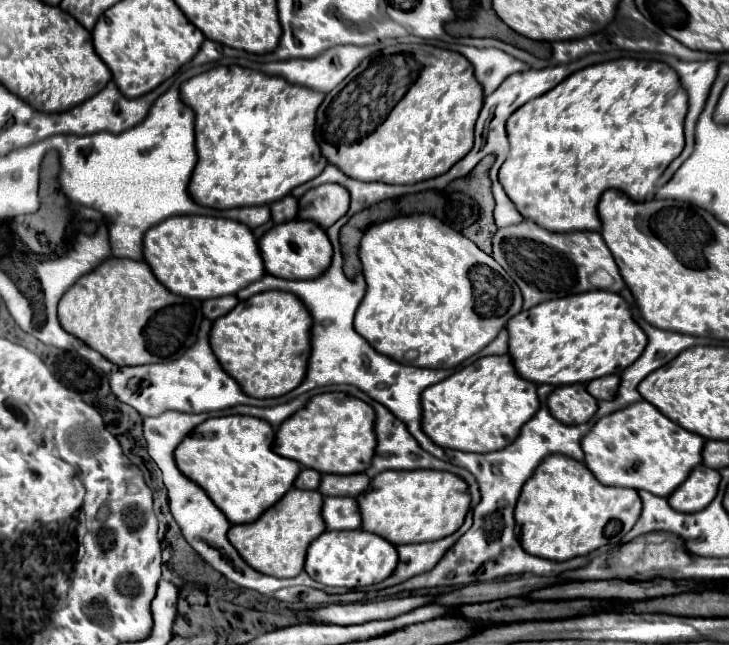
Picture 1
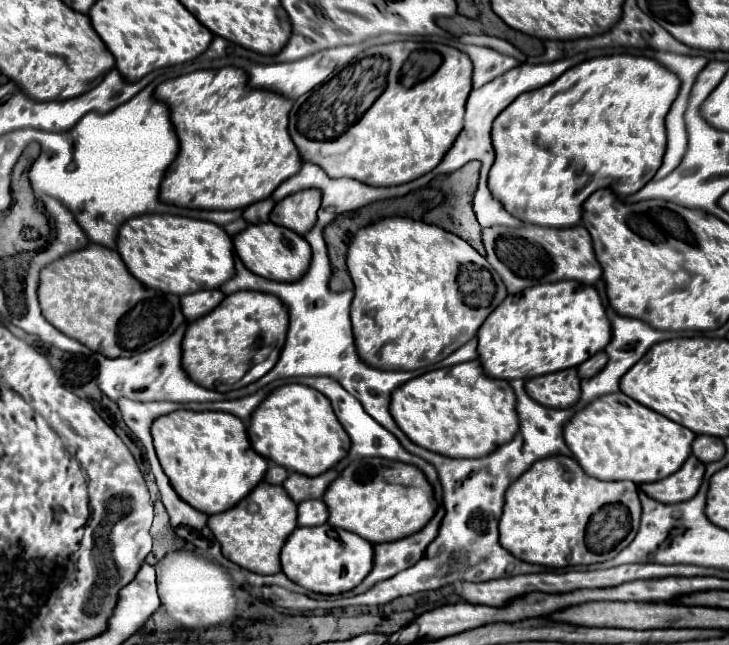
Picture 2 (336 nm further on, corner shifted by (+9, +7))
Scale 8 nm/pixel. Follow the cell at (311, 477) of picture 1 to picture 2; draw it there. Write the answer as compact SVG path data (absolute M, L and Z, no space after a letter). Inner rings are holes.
M270 465L270 469L268 469L268 471L266 471L266 475L264 475L264 481L272 483L272 485L282 485L282 483L284 483L284 479L286 479L286 475L288 475L288 471L286 471L284 467Z

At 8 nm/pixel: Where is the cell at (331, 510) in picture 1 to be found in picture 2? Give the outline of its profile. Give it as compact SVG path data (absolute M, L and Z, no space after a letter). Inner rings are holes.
M308 499L298 503L298 525L324 525L328 521L326 505L320 499Z

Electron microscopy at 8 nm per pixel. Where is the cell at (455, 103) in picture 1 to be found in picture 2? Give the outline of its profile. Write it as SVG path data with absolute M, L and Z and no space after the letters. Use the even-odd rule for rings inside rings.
M414 41L370 47L390 59L392 65L386 91L362 117L352 113L350 97L342 99L342 83L336 83L336 77L334 83L330 79L298 97L290 111L290 137L302 161L316 163L330 177L352 177L374 187L402 185L430 173L464 127L466 99L472 89L472 63L470 57L456 47L436 43L436 51L442 55L440 69L428 79L404 87L400 69L408 55L422 47L424 43Z

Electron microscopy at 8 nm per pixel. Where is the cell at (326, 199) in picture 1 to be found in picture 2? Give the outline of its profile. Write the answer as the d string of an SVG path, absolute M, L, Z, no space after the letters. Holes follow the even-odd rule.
M304 189L278 201L270 213L270 221L298 235L306 235L316 223L318 209L320 209L320 191Z

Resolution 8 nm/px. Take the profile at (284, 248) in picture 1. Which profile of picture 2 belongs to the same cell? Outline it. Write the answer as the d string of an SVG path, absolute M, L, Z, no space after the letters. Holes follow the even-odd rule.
M258 223L248 225L244 231L240 231L234 237L234 249L238 257L242 259L244 267L250 269L254 275L260 275L264 279L272 281L298 281L310 267L310 245L304 237L296 235L294 231L286 227L278 227L274 223Z

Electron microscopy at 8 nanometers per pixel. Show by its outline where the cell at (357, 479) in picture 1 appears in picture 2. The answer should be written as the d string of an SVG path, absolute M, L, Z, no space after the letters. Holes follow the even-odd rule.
M330 469L318 477L306 477L300 473L290 473L288 479L282 483L286 493L294 503L300 503L304 499L320 499L328 487L330 481L336 479L336 471Z

